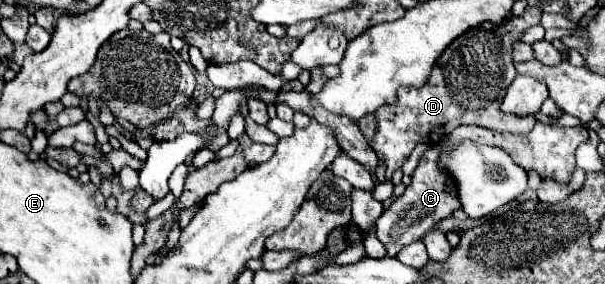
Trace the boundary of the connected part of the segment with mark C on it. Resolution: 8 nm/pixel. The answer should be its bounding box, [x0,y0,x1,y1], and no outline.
[374,146,460,258]

